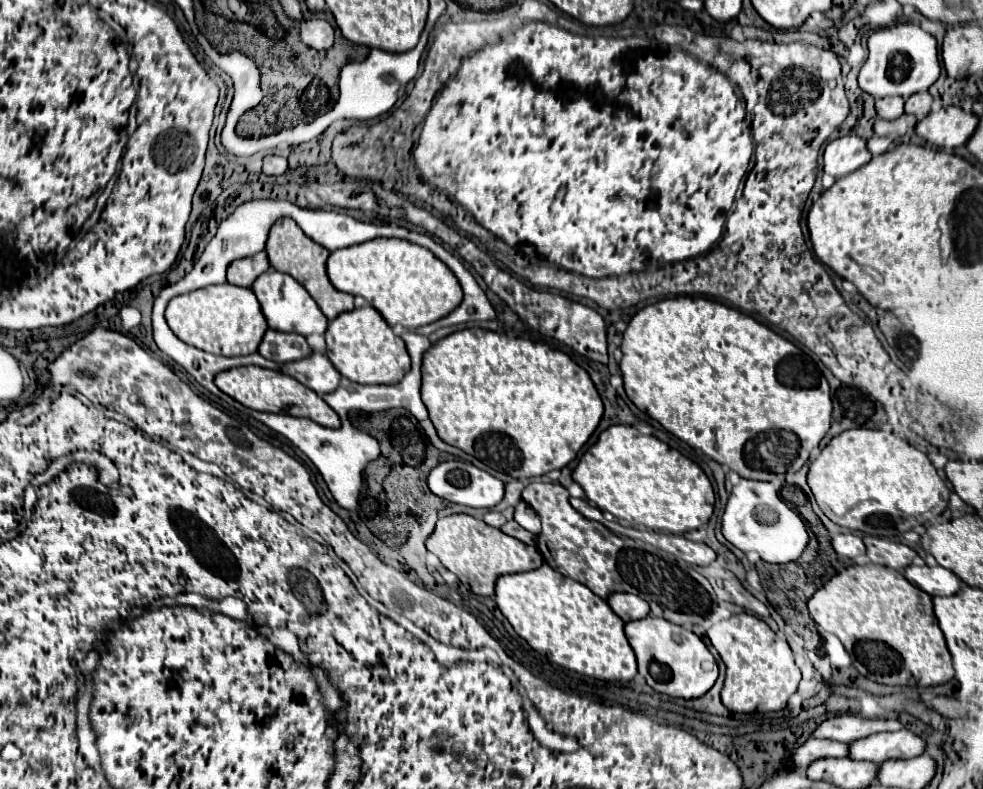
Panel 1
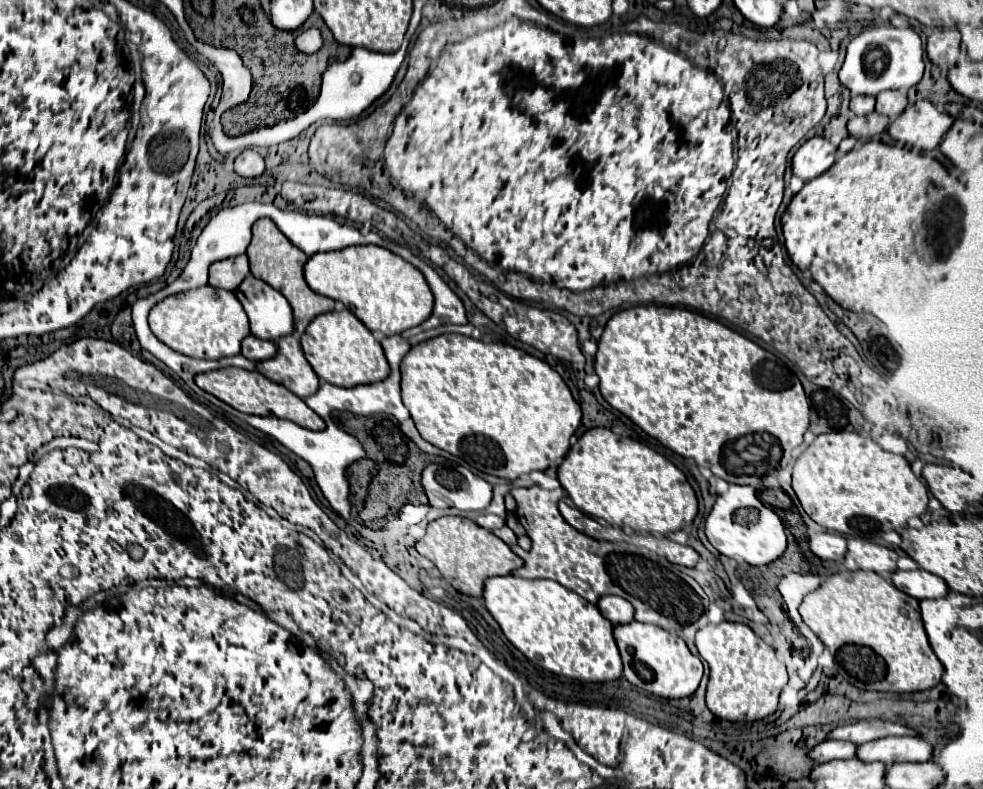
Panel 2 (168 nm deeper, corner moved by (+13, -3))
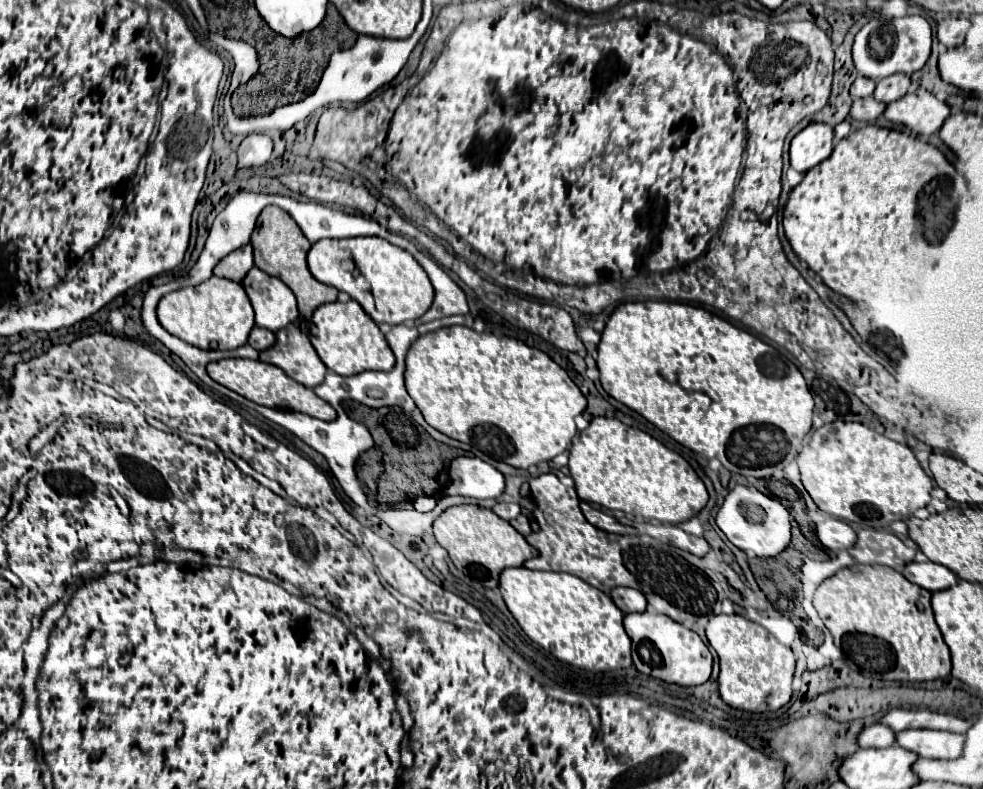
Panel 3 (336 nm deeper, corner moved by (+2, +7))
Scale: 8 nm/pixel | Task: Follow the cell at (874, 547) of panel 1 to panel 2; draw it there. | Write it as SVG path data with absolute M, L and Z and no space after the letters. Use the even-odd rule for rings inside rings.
M847 538L849 550L845 566L849 570L871 570L883 578L889 578L897 570L897 554L891 548L867 542L863 538Z

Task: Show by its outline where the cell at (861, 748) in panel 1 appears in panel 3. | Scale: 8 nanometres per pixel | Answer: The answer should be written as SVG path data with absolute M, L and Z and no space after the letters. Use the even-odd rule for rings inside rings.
M904 730L896 734L896 744L916 752L922 758L952 760L960 758L964 750L966 736L954 732L934 732L934 730Z

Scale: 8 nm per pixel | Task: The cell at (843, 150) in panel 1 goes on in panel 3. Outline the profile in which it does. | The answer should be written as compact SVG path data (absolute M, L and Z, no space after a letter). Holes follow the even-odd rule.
M808 124L790 142L790 166L808 172L832 154L832 128L828 124Z

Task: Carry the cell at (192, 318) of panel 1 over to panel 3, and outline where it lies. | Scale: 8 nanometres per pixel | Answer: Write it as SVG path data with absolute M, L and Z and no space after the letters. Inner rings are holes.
M212 276L198 286L166 294L158 304L158 320L170 334L192 346L204 350L210 350L212 346L218 350L234 350L246 344L248 334L254 328L254 310L238 282Z

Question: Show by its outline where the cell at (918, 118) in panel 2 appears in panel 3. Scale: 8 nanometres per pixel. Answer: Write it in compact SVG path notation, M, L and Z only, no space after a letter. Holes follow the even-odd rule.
M918 88L916 92L908 92L906 96L902 96L902 100L888 104L884 112L884 116L890 122L904 124L912 132L924 136L938 132L938 128L948 118L948 114L950 108L944 102L936 100L934 94L930 94L924 88Z

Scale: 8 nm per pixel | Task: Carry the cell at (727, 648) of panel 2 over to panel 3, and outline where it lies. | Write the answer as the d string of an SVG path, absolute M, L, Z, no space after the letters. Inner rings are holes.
M720 614L706 626L706 638L720 658L718 684L720 696L728 706L748 712L768 712L788 704L792 698L794 654L766 628L740 614Z

